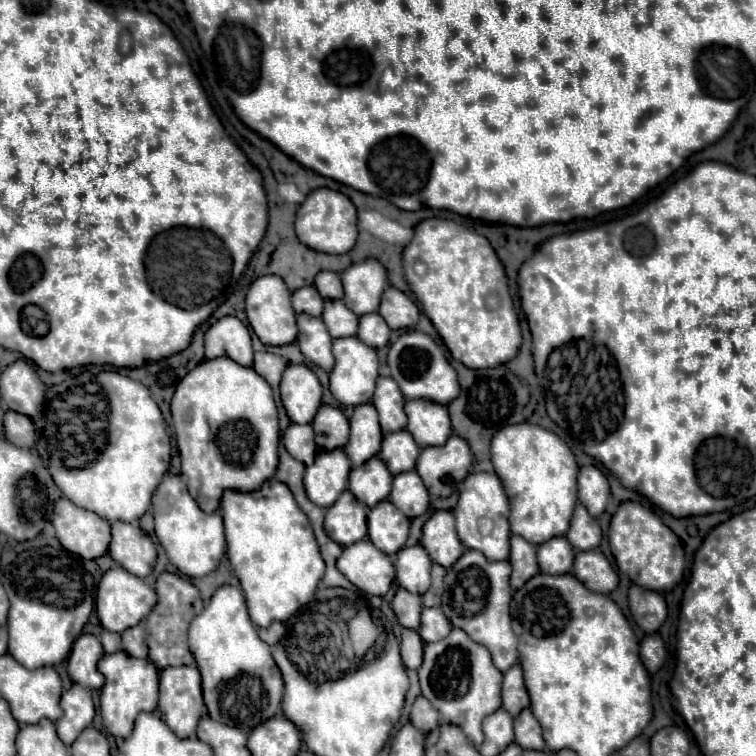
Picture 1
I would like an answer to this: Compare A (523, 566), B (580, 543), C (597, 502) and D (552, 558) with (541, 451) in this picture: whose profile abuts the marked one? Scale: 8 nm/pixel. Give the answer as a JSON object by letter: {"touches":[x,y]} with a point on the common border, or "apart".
{"A":{"touches":[524,539]},"B":{"touches":[570,519]},"C":{"touches":[576,484]},"D":{"touches":[550,539]}}

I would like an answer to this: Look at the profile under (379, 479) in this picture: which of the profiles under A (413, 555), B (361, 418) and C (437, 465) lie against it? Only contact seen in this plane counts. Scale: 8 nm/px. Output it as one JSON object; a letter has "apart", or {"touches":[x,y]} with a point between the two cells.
{"A":"apart","B":{"touches":[366,461]},"C":"apart"}

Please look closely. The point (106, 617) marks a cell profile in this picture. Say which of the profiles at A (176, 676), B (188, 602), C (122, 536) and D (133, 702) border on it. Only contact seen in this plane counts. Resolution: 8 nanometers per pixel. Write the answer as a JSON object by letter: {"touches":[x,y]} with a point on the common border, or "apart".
{"A":"apart","B":{"touches":[154,605]},"C":{"touches":[128,571]},"D":"apart"}

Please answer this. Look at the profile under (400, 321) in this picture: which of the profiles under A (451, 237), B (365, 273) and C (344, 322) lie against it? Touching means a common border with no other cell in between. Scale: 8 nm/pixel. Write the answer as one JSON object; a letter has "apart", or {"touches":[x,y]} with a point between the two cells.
{"A":{"touches":[416,303]},"B":{"touches":[380,299]},"C":"apart"}

